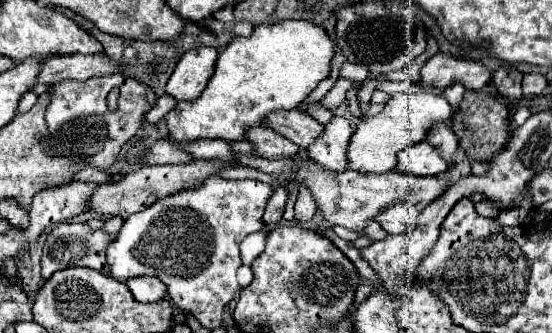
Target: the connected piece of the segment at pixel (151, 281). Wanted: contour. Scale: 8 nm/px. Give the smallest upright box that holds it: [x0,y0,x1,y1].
[126,276,166,302]

